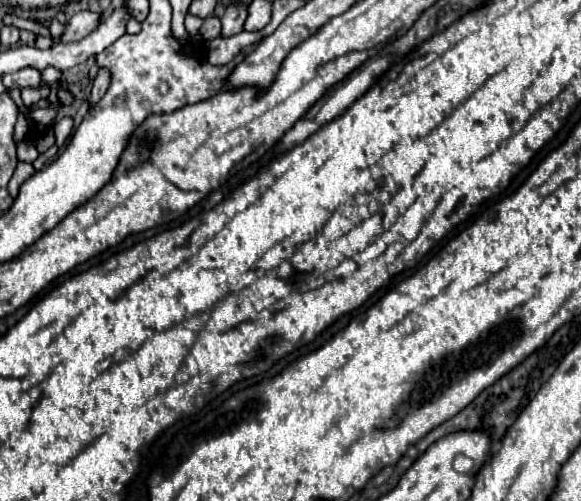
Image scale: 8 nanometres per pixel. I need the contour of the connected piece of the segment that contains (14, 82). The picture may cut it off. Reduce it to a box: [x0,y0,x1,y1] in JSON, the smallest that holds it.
[3,68,43,88]

